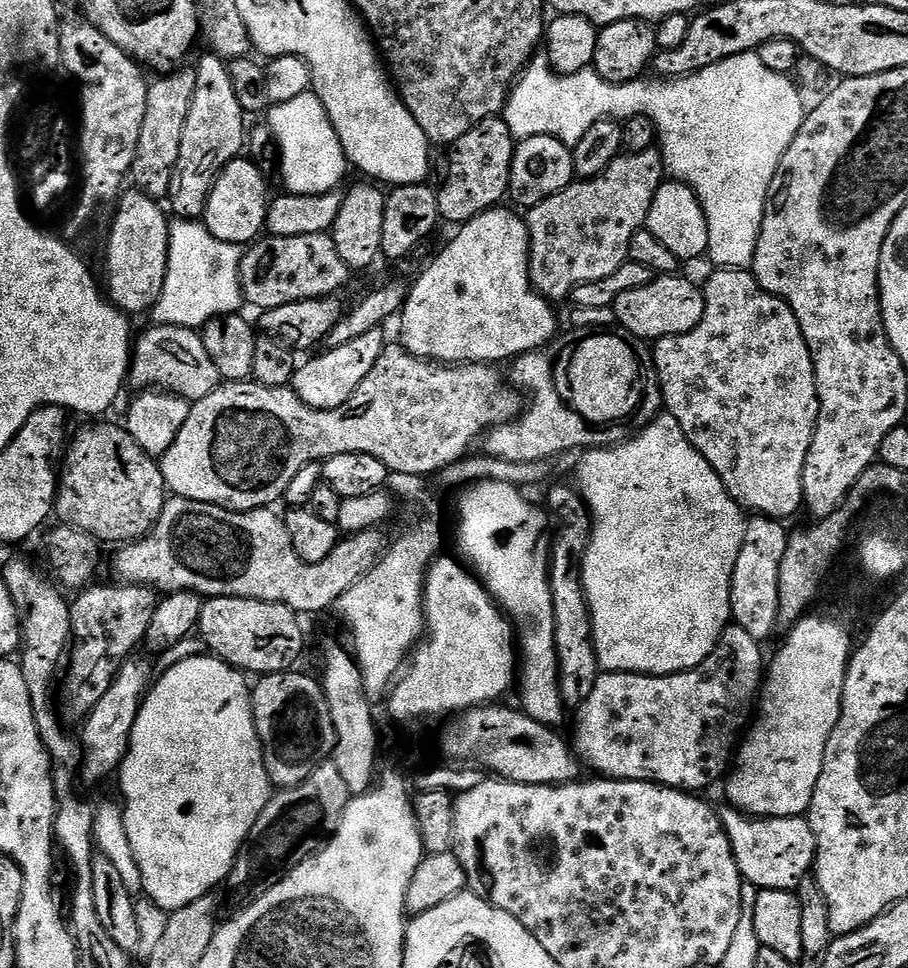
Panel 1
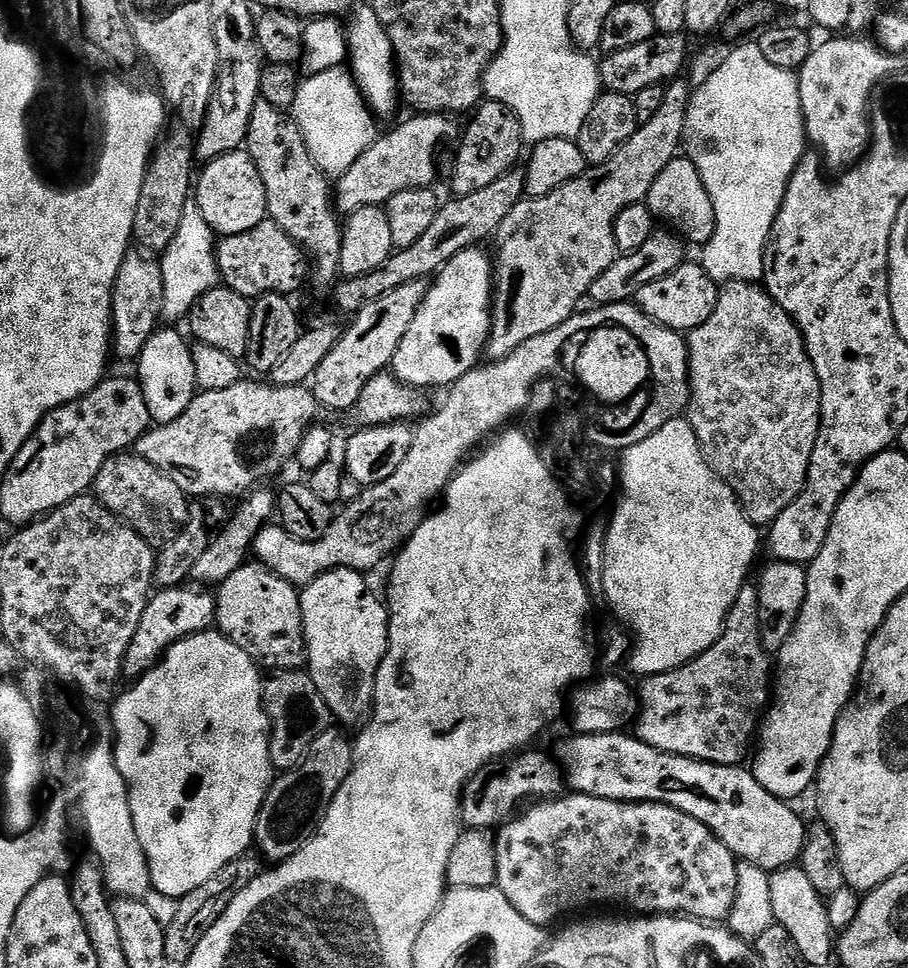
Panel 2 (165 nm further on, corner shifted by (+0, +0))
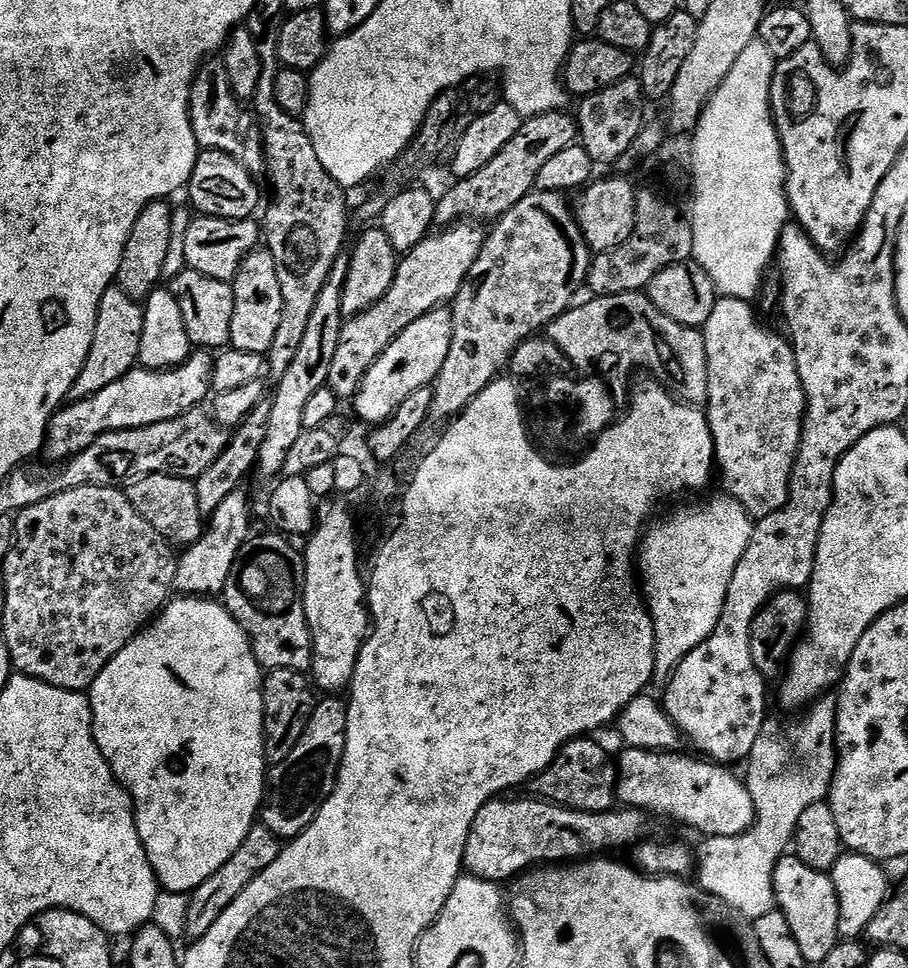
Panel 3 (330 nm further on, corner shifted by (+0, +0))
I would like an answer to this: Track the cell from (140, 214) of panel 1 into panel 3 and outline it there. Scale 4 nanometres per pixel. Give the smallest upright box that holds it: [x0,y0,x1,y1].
[72,286,143,400]

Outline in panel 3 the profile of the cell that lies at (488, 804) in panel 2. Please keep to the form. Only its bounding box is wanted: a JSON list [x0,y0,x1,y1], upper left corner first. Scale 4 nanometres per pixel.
[531,738,618,812]

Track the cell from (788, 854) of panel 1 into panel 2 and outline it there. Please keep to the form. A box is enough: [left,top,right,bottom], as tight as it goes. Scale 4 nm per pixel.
[554,731,806,873]

